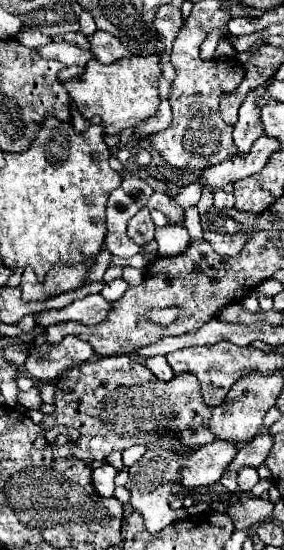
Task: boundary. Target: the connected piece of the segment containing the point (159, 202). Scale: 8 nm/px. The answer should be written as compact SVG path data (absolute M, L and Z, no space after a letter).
M153 192L153 196L147 200L147 206L151 210L161 210L167 218L169 218L169 224L175 224L183 218L183 210L175 206L173 198L169 198L167 194L159 194L159 192Z

